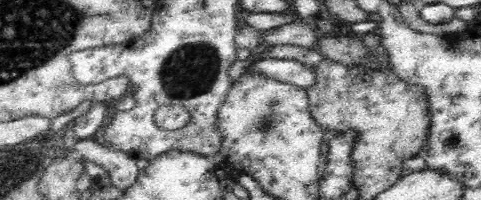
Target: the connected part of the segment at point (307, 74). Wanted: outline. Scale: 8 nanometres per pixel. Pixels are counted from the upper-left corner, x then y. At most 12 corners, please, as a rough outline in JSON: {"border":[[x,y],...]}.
{"border":[[261,59],[253,68],[307,89],[313,67],[288,59]]}

